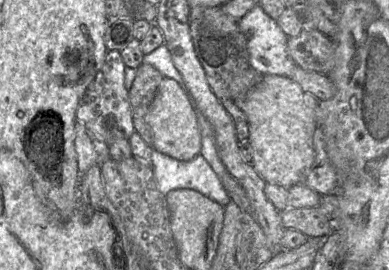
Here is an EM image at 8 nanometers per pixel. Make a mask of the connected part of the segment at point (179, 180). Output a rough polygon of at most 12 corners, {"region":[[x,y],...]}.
{"region":[[153,150],[162,194],[188,188],[223,207],[231,201],[201,154],[179,161]]}

